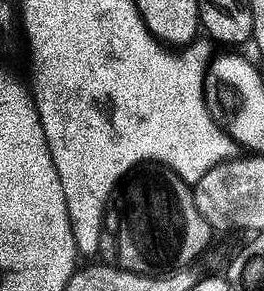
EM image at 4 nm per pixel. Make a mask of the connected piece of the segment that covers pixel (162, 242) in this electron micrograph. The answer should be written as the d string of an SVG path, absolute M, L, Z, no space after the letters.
M143 167L132 172L115 190L110 199L110 206L106 212L106 228L103 234L102 244L107 249L115 249L114 264L126 273L138 273L140 275L162 275L171 272L172 269L186 269L183 263L183 249L187 249L187 213L195 213L197 203L187 209L187 201L195 196L192 186L183 187L186 182L169 168Z

